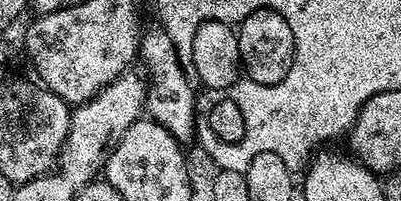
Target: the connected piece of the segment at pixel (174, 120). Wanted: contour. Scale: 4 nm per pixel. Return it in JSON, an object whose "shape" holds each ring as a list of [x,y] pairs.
{"shape":[[[160,27],[149,29],[147,28],[141,34],[138,43],[140,65],[142,61],[143,67],[141,66],[141,68],[148,78],[145,112],[148,114],[149,120],[160,123],[160,127],[167,129],[178,142],[193,142],[195,140],[196,124],[196,116],[194,117],[194,89],[190,86],[191,78],[188,73],[188,78],[186,78],[186,73],[182,70],[181,63],[178,62],[179,46],[174,45],[170,36]]]}

